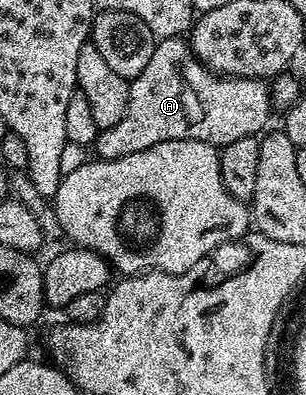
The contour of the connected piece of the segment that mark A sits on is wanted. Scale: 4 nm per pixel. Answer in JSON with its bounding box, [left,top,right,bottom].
[94,37,274,161]

